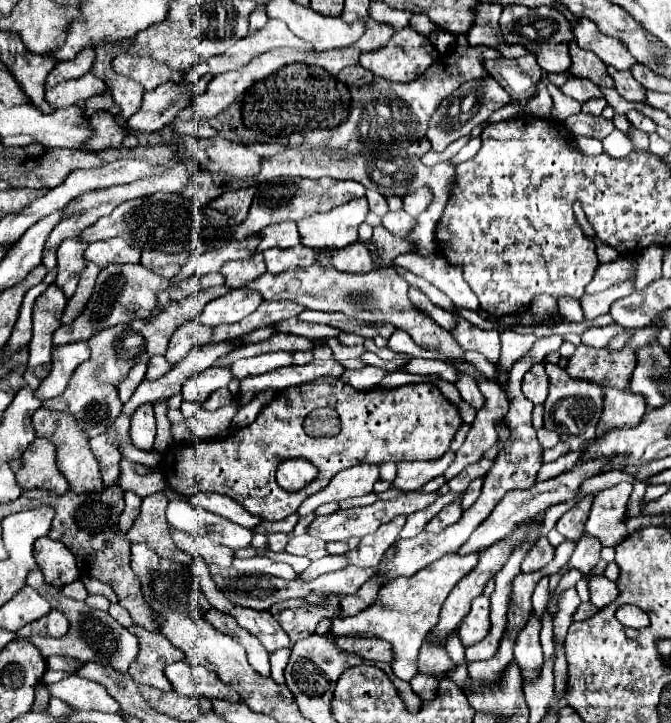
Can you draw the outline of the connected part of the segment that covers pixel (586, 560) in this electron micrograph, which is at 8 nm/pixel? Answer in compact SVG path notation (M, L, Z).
M584 533L582 539L578 541L578 545L576 545L576 549L574 549L574 553L572 553L567 564L562 567L558 573L555 573L549 578L550 598L558 586L562 575L569 569L578 569L578 571L582 571L584 575L590 573L590 571L594 569L594 565L600 561L600 549L602 549L600 541L598 541L596 537Z

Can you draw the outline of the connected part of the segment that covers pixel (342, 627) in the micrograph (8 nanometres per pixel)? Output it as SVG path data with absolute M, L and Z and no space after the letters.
M458 551L446 553L446 557L440 557L432 565L420 569L412 577L398 577L398 581L392 581L384 585L378 593L378 599L366 607L362 613L354 617L334 619L332 633L338 635L358 635L358 637L382 637L394 647L394 675L410 681L418 673L418 651L426 639L426 635L434 629L438 623L440 609L454 589L454 585L478 565L480 553L468 553L460 555Z

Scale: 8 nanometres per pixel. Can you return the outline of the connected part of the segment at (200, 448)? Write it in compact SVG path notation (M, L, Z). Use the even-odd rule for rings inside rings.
M428 381L420 383L410 383L402 385L396 389L370 389L370 391L356 391L344 383L306 383L300 387L284 389L278 393L278 397L266 405L258 419L242 429L232 431L224 439L210 439L204 443L184 443L184 445L174 445L170 447L168 453L164 453L164 459L160 463L160 473L166 475L166 483L172 491L182 493L186 497L196 495L198 491L210 491L210 493L220 493L232 497L236 503L240 503L246 511L252 515L258 515L264 521L282 521L284 517L296 513L296 509L302 505L302 501L322 487L328 485L328 481L338 473L348 467L354 467L358 463L372 463L380 465L384 461L432 461L444 455L444 451L450 449L450 441L454 439L454 433L462 425L458 407L450 403L442 391ZM316 407L332 407L338 411L340 421L342 421L342 431L334 437L308 437L302 423L304 417L316 409ZM290 457L304 457L318 465L318 477L310 485L306 485L300 491L294 491L288 495L278 483L276 483L276 467L280 461L290 459Z

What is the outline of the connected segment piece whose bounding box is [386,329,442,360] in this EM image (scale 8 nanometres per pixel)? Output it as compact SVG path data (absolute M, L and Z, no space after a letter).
M397 329L387 340L386 347L392 349L396 353L405 353L415 358L420 357L424 359L442 360L442 353L419 346L408 334L406 334L405 331L401 329Z

